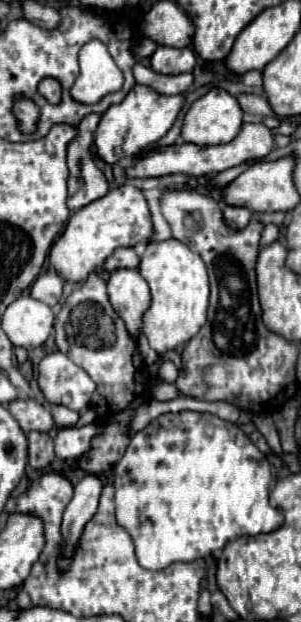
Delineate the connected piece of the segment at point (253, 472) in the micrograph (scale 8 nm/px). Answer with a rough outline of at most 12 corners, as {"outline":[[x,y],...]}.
{"outline":[[165,413],[115,465],[117,523],[165,569],[271,533],[267,457]]}

